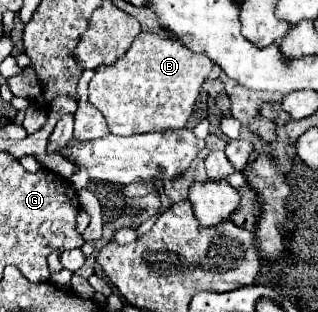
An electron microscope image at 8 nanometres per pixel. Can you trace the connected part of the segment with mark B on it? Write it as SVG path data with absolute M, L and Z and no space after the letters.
M140 33L116 63L94 69L88 101L100 109L110 131L118 135L182 129L192 115L200 85L210 69L210 57L206 53L192 53L180 39Z

